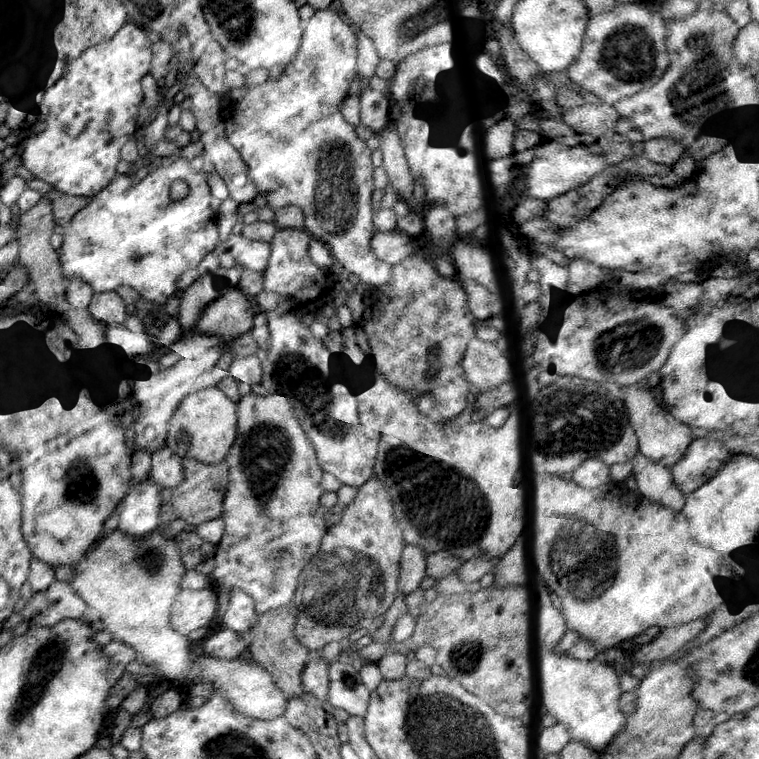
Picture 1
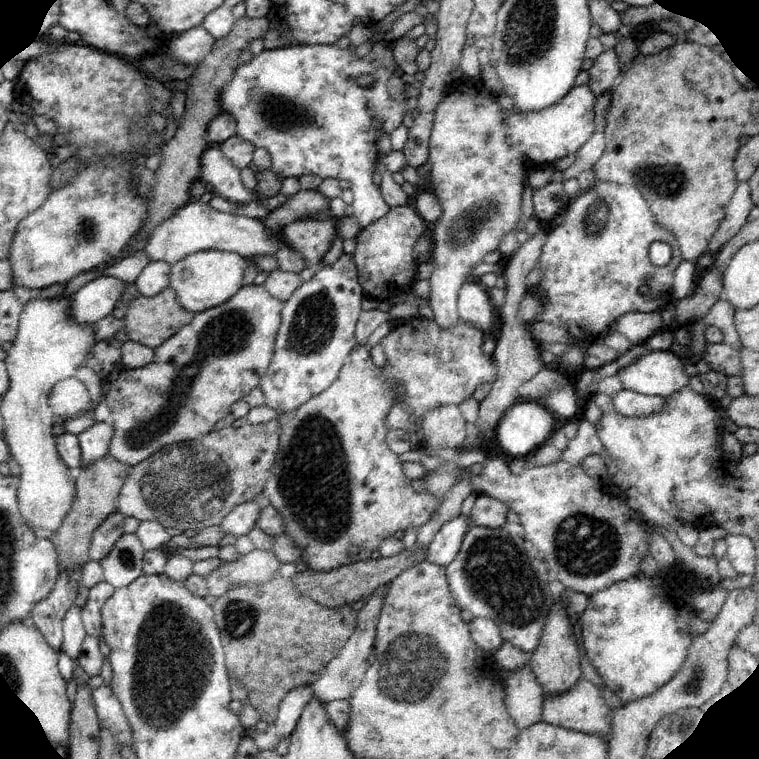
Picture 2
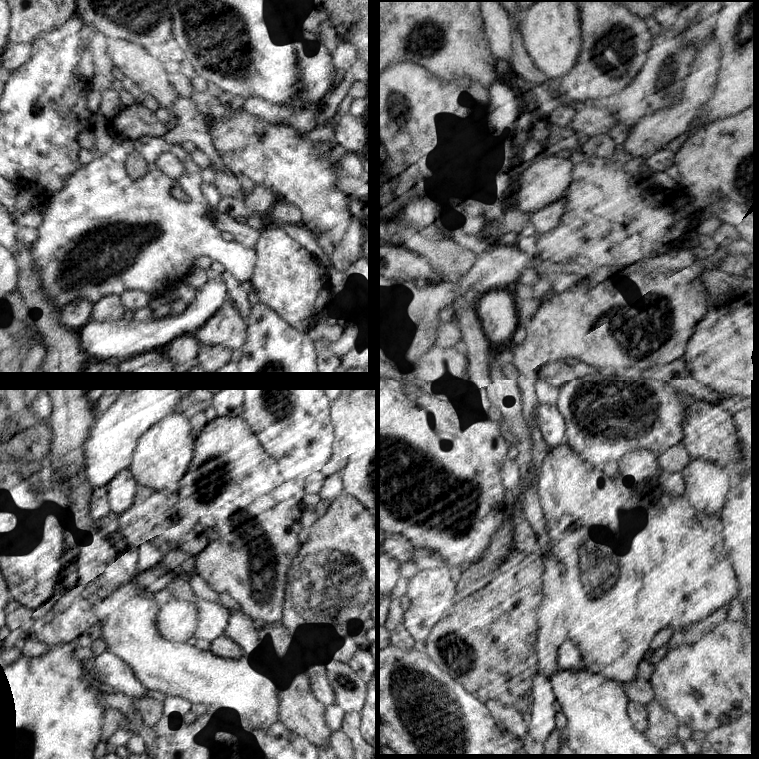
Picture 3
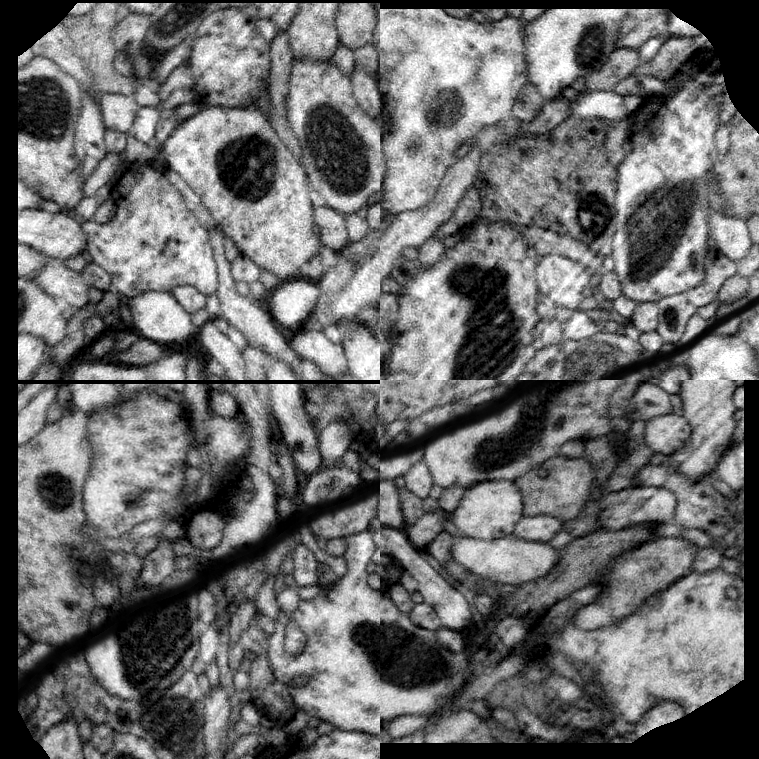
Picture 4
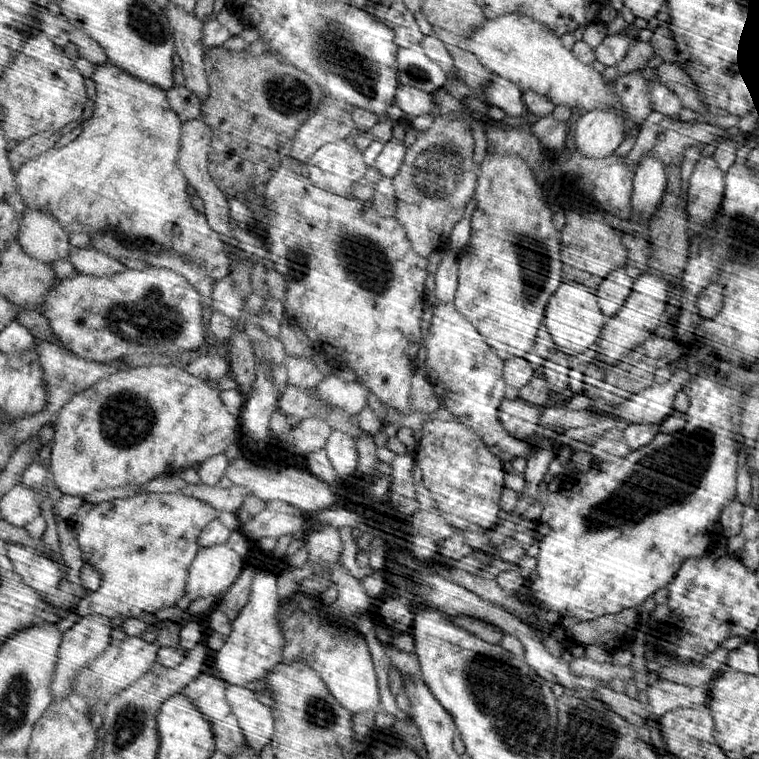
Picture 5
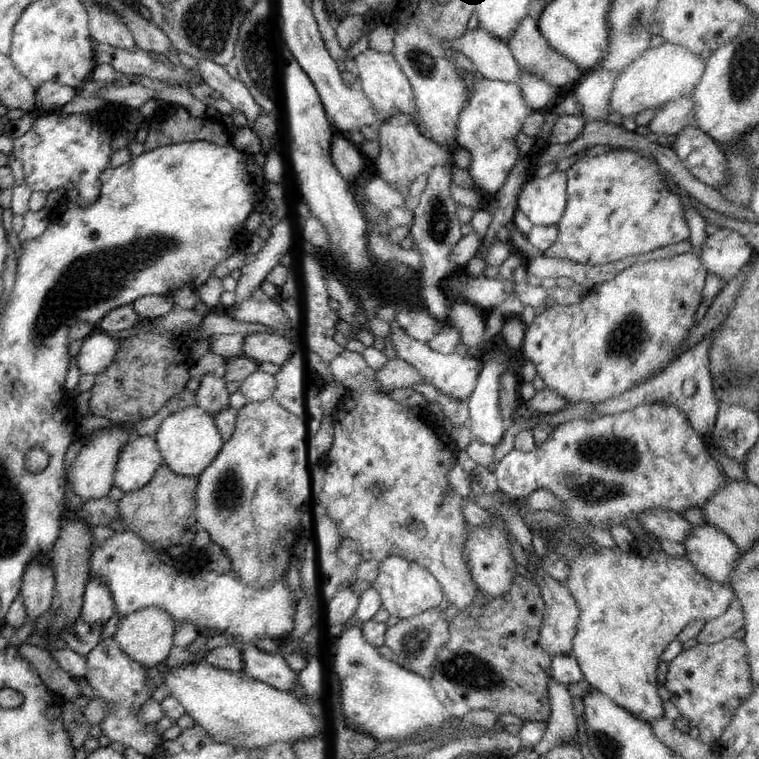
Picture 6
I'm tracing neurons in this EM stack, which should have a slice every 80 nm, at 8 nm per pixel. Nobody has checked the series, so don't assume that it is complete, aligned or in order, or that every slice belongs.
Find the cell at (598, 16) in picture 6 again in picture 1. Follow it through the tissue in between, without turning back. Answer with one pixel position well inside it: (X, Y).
(548, 27)

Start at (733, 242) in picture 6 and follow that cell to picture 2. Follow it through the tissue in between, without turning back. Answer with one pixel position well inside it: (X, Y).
(740, 556)

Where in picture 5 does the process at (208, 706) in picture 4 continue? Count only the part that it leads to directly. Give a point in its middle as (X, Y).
(629, 709)

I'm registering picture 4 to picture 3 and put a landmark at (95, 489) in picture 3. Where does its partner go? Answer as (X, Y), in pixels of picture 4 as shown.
(548, 549)

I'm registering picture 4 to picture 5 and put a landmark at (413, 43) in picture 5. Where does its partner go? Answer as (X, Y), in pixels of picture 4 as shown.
(692, 299)

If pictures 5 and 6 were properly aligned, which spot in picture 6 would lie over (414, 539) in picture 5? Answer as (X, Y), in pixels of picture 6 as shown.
(336, 239)

